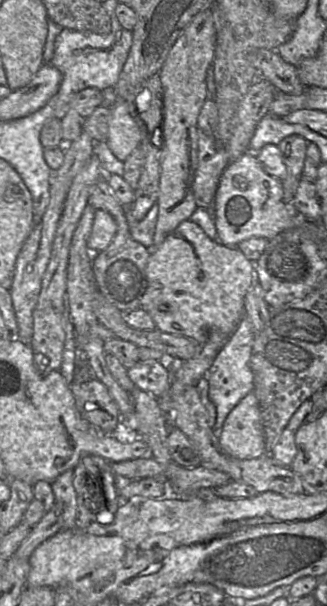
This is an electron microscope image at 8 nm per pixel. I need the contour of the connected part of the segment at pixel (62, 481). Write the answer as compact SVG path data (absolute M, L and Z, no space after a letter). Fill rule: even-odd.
M73 469L60 474L51 484L55 502L62 506L63 529L76 527L77 497L73 485Z

